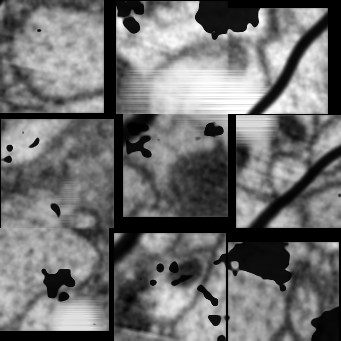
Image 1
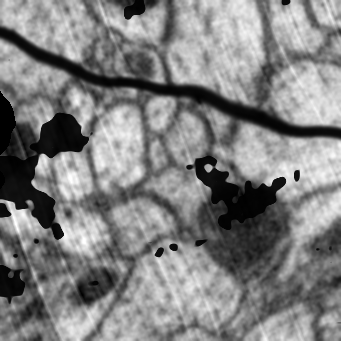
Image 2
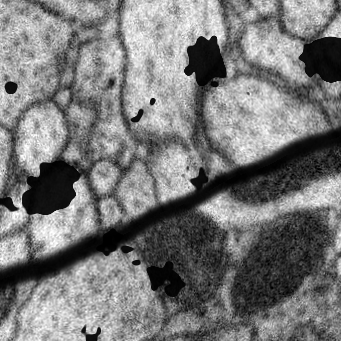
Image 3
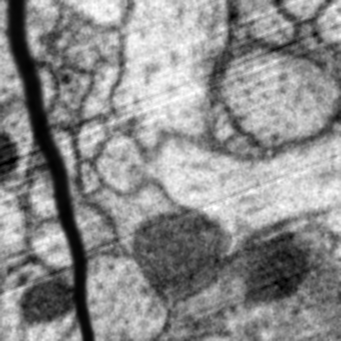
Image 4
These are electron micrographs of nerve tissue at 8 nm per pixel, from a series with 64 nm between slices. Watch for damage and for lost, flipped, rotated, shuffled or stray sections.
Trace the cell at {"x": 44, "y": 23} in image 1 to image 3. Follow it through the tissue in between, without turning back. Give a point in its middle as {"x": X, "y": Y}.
{"x": 277, "y": 140}

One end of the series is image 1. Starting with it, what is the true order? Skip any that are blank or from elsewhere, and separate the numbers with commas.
1, 2, 4, 3

